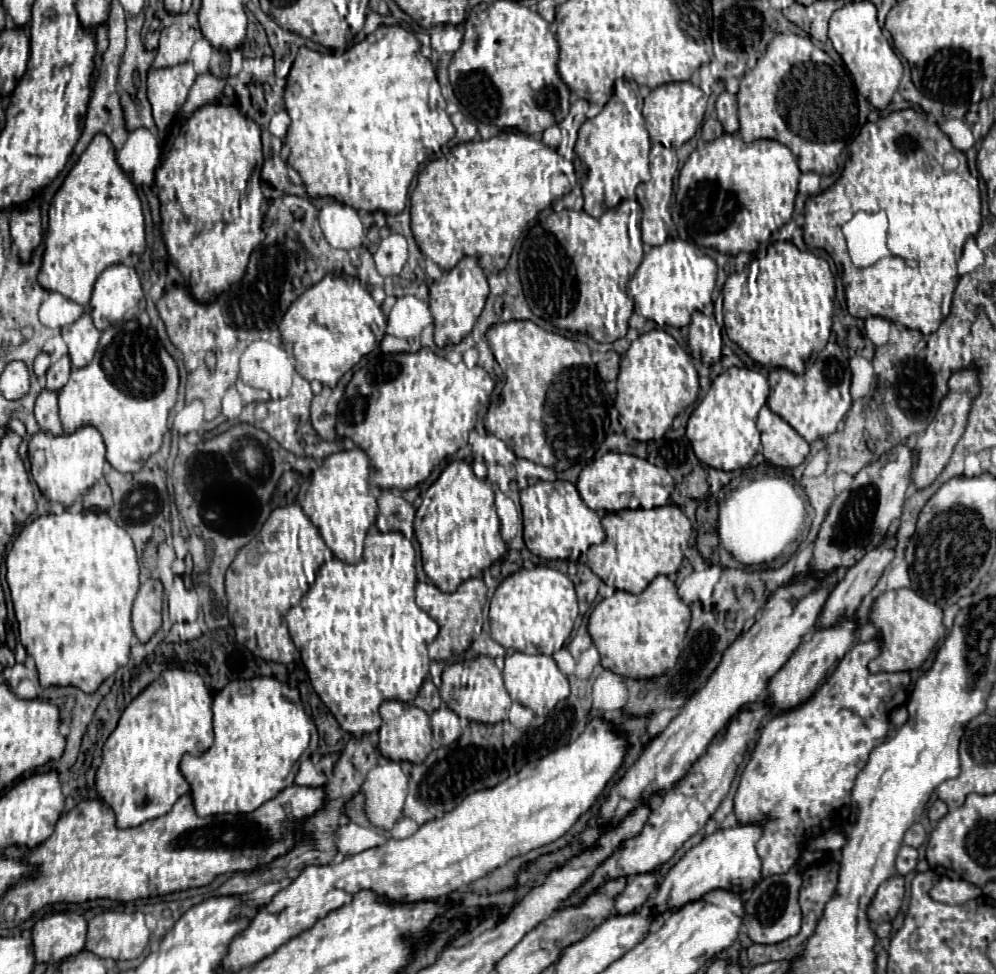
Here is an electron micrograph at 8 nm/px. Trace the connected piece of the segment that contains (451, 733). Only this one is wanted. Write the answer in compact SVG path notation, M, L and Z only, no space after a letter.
M440 706L430 714L430 724L434 732L434 740L440 746L448 746L460 738L466 725L448 706Z

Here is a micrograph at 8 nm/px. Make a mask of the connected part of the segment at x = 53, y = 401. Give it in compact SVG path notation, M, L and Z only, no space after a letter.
M42 390L40 396L36 398L36 408L34 408L38 426L42 430L50 430L52 434L60 434L60 416L58 416L58 394L52 390Z

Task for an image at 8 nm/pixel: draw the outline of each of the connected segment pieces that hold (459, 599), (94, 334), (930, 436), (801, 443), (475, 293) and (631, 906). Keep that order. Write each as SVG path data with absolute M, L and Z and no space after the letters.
M470 578L458 586L456 592L446 594L440 592L432 582L420 582L416 586L416 602L418 606L428 612L440 626L440 634L429 646L428 654L431 661L448 660L454 654L464 654L472 644L481 624L487 620L484 611L487 609L487 587L482 578Z
M88 312L82 314L70 326L62 328L62 338L68 344L68 354L74 368L82 368L94 358L100 334L102 332L94 326L92 316Z
M962 370L952 374L950 378L950 394L942 400L934 422L926 428L926 432L916 440L916 458L914 458L914 468L910 474L910 482L916 486L916 490L922 490L926 486L930 486L938 474L944 470L944 466L948 464L956 442L960 440L960 436L964 434L964 426L966 426L966 418L970 412L970 404L974 400L974 396L978 394L978 378L974 370Z
M768 406L758 414L758 430L762 434L762 454L774 466L794 468L810 452L808 442Z
M474 256L462 258L452 270L444 272L442 278L430 286L428 302L430 302L430 312L434 316L434 342L438 348L444 348L446 344L458 344L464 336L470 334L484 308L488 292L490 290L486 274Z
M640 874L638 878L630 878L622 894L618 894L614 900L614 914L626 916L642 908L642 904L646 902L646 898L654 888L654 882L656 882L654 874Z

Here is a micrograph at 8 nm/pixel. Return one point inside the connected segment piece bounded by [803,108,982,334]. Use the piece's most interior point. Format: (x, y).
(897, 164)

